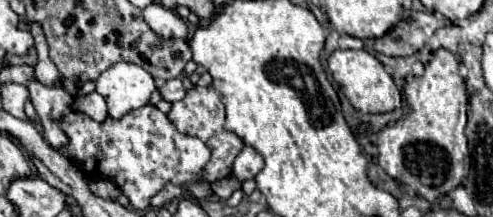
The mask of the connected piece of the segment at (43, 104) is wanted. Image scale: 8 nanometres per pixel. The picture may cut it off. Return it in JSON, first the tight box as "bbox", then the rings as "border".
{"bbox":[28,79,74,149],"border":[[[38,79],[30,81],[28,91],[30,91],[30,99],[36,107],[36,113],[40,117],[44,139],[54,149],[62,149],[66,137],[64,137],[64,133],[60,133],[56,119],[60,119],[60,117],[64,117],[64,113],[72,111],[74,97],[68,95],[62,87],[48,87],[48,85],[42,85]]]}

